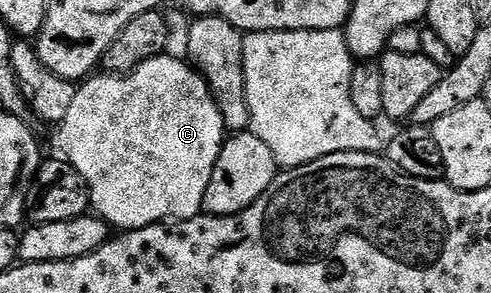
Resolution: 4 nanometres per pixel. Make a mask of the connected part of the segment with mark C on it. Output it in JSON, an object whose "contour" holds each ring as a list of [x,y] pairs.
{"contour":[[[160,55],[141,63],[131,73],[122,75],[92,75],[76,88],[73,95],[73,104],[70,105],[65,119],[57,127],[59,133],[59,149],[67,162],[74,167],[85,179],[91,196],[91,209],[107,222],[108,226],[119,231],[132,229],[144,229],[150,225],[162,225],[176,221],[188,221],[203,213],[203,200],[205,199],[205,187],[209,187],[209,179],[213,176],[213,167],[217,167],[217,155],[221,155],[221,147],[225,140],[225,130],[221,111],[217,107],[215,97],[207,86],[207,80],[201,76],[186,60]]]}

